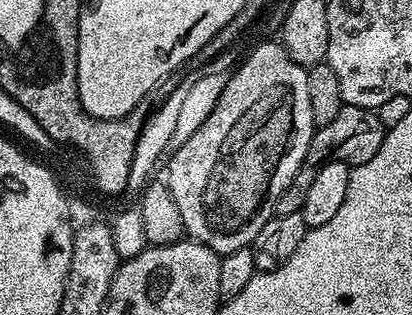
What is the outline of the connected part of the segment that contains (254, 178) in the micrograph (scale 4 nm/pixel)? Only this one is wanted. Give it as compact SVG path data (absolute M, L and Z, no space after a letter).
M278 40L252 48L228 76L227 85L209 117L177 145L167 165L165 180L181 210L186 236L220 255L248 248L261 227L275 216L277 199L281 199L281 191L297 175L316 128L313 107L309 107L307 69L297 64Z

